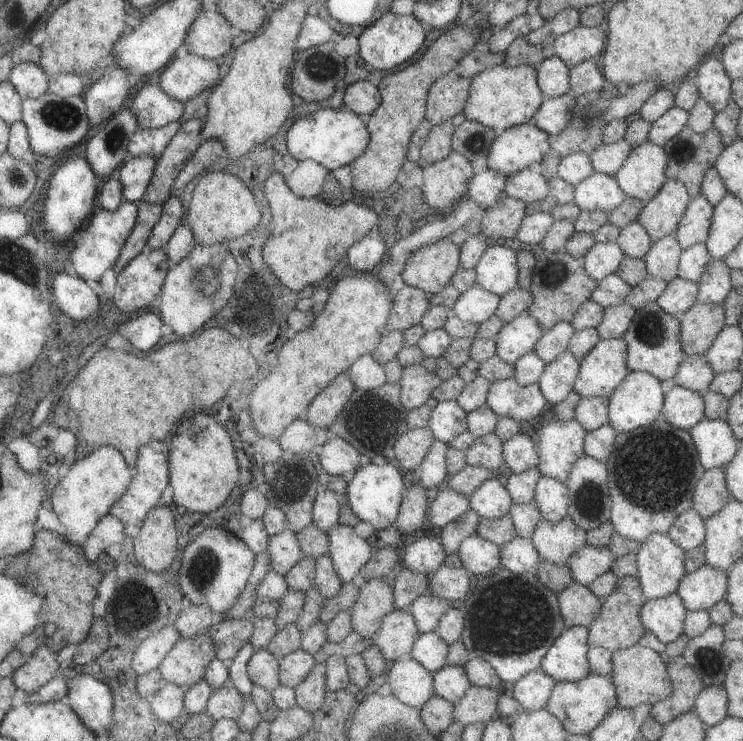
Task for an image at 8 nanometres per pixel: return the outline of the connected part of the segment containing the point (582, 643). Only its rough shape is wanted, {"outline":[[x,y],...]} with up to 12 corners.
{"outline":[[564,627],[539,669],[559,682],[590,673],[587,627]]}

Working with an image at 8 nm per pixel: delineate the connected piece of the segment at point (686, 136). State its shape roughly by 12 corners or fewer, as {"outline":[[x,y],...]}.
{"outline":[[686,126],[662,146],[666,178],[697,196],[723,147],[713,128]]}

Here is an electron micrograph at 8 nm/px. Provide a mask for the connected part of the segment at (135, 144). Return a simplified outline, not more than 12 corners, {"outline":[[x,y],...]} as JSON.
{"outline":[[177,120],[135,129],[126,152],[155,160],[177,132]]}

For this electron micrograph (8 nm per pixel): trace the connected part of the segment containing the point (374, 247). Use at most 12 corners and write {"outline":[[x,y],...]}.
{"outline":[[378,230],[351,245],[353,270],[374,270],[386,252]]}

